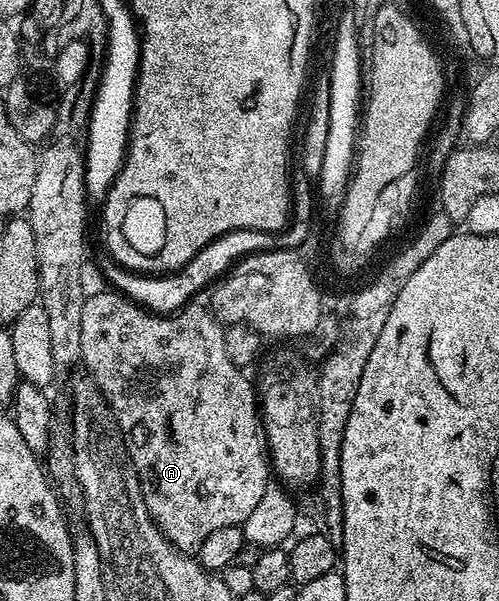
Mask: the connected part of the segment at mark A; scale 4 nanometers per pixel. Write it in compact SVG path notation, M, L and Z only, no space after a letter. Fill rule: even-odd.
M105 290L85 297L80 327L81 367L86 367L85 375L94 381L94 385L106 397L106 403L110 406L110 415L125 429L126 451L129 452L130 460L134 463L138 477L142 480L142 497L148 514L156 522L158 529L181 552L187 554L197 553L198 547L204 542L204 538L208 538L208 534L212 534L212 530L221 530L224 526L241 526L248 518L248 514L252 514L252 510L260 506L264 498L264 490L272 484L266 433L262 430L260 404L256 399L255 385L246 377L247 373L237 368L232 358L228 358L226 333L223 325L218 325L219 317L207 305L206 309L204 305L198 303L191 302L176 312L159 314L143 308L141 304L135 304L129 296L123 296L117 290Z

